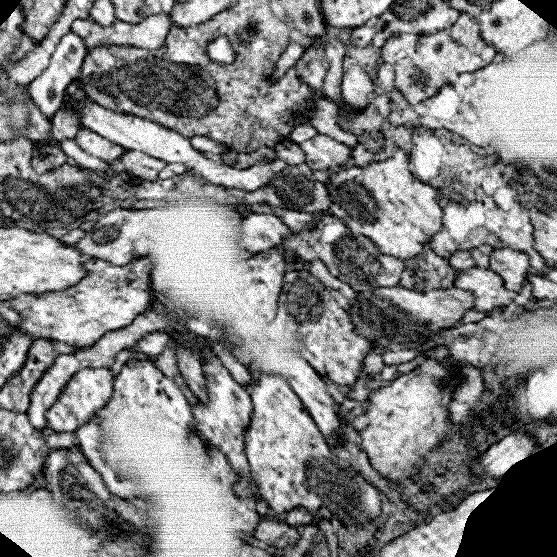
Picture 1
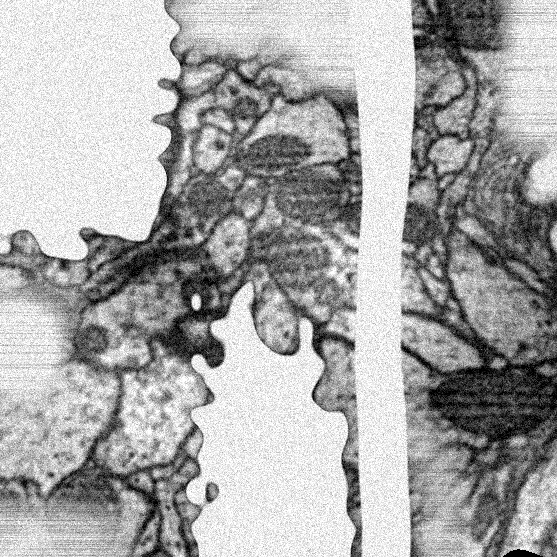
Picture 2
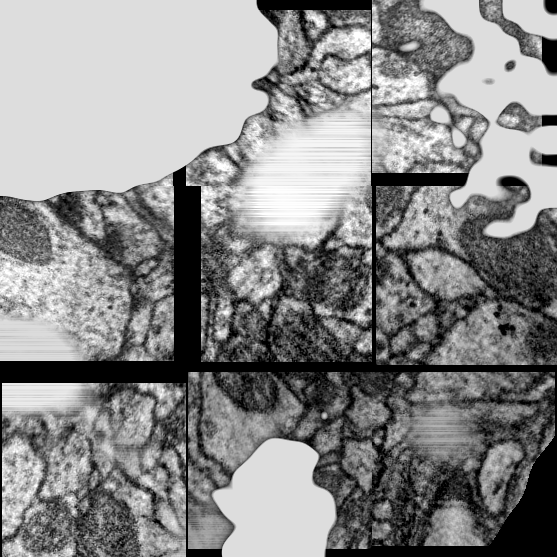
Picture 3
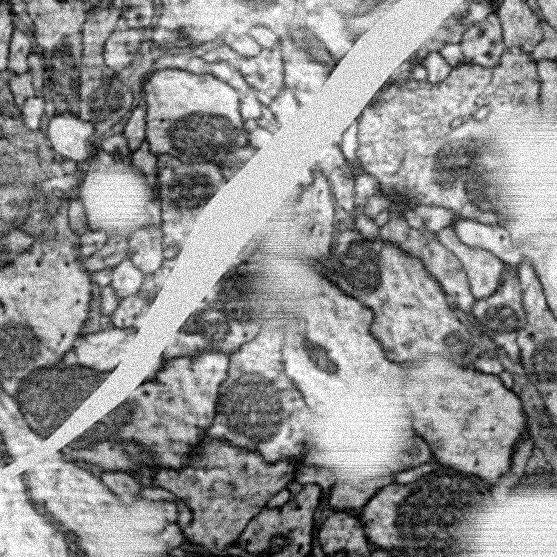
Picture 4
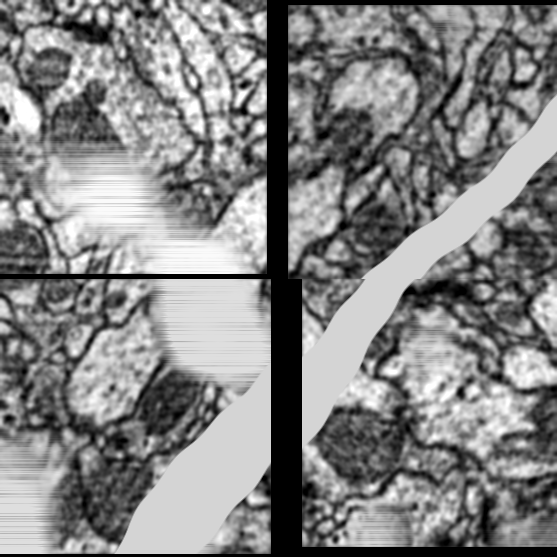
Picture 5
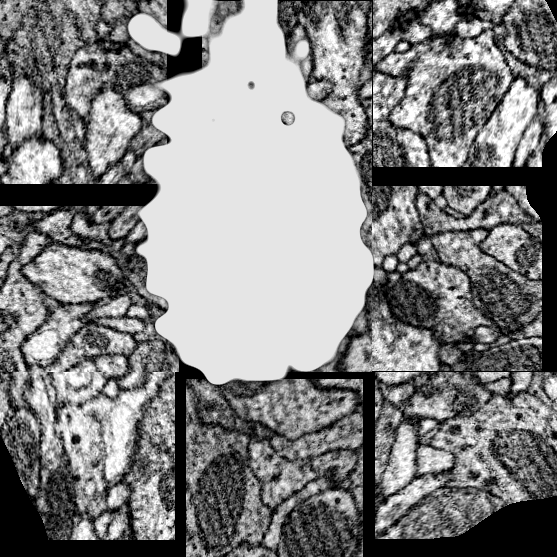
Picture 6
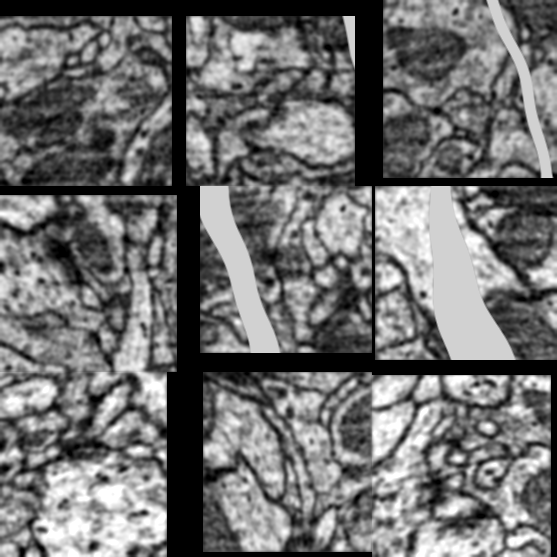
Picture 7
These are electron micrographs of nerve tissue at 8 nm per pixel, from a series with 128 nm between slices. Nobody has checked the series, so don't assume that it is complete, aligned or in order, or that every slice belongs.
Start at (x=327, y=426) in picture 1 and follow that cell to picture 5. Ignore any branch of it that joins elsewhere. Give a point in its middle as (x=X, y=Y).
(x=529, y=368)

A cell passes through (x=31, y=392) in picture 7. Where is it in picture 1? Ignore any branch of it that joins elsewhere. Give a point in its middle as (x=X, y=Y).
(x=393, y=312)

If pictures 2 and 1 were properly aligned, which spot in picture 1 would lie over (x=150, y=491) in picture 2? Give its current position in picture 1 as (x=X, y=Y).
(x=52, y=356)

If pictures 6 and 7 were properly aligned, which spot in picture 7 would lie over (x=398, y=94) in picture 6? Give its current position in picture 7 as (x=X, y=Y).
(x=511, y=448)

